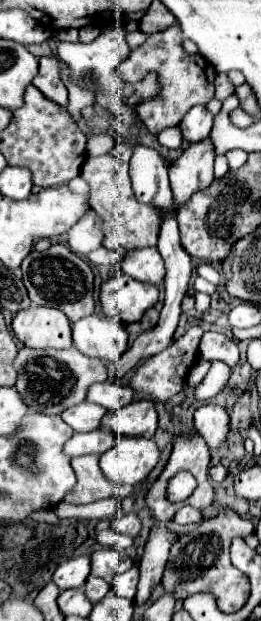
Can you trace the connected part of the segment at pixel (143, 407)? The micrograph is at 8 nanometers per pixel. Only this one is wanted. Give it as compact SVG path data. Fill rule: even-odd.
M138 400L120 410L112 410L102 420L102 430L118 436L152 438L158 426L158 412L152 400Z

